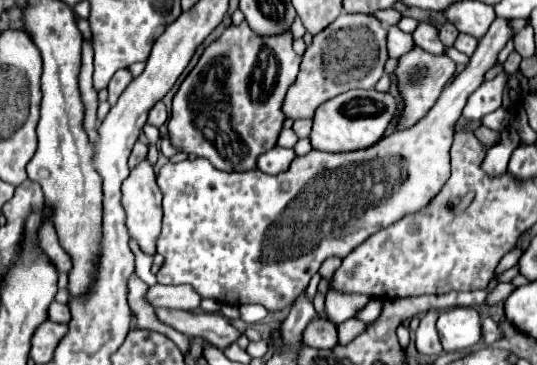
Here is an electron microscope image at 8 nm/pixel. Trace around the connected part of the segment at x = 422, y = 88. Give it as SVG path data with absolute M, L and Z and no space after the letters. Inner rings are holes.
M415 46L409 54L399 58L399 66L395 70L397 76L397 84L405 102L405 114L399 122L399 128L409 128L413 126L417 120L421 120L437 102L439 94L443 92L443 88L451 82L455 74L455 62L449 56L433 56L425 50L421 50L419 46Z

